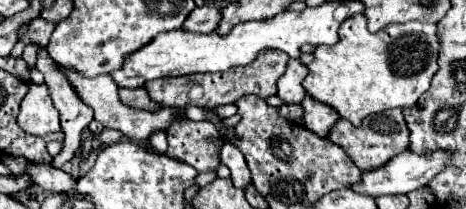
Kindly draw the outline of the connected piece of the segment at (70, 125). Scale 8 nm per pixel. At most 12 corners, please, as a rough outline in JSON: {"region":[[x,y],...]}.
{"region":[[46,48],[36,68],[46,76],[50,96],[66,134],[58,168],[82,148],[92,110],[74,94]]}

